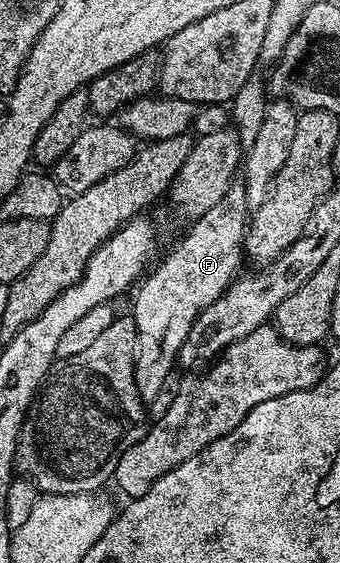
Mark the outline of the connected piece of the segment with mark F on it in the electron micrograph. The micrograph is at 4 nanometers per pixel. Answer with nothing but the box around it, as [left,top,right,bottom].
[132,180,247,403]

